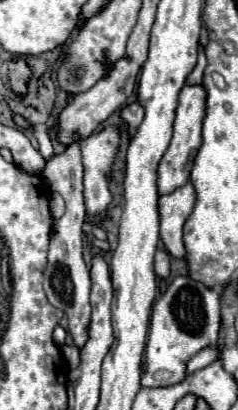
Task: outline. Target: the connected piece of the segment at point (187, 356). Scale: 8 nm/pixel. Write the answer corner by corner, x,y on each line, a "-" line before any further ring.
177,276
167,292
155,302
147,336
147,370
141,378
141,386
165,388
183,382
187,376
187,362
203,348
215,346
219,336
219,292
205,288
201,282
189,276

